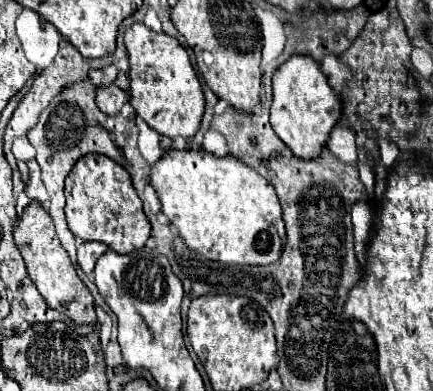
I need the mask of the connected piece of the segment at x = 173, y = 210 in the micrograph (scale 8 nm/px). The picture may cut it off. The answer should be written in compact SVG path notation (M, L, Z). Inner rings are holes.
M167 150L157 164L151 166L151 186L155 188L161 212L169 218L171 226L179 230L185 244L197 254L225 264L271 264L281 256L285 244L285 226L281 206L273 186L233 156L217 158L205 150Z

